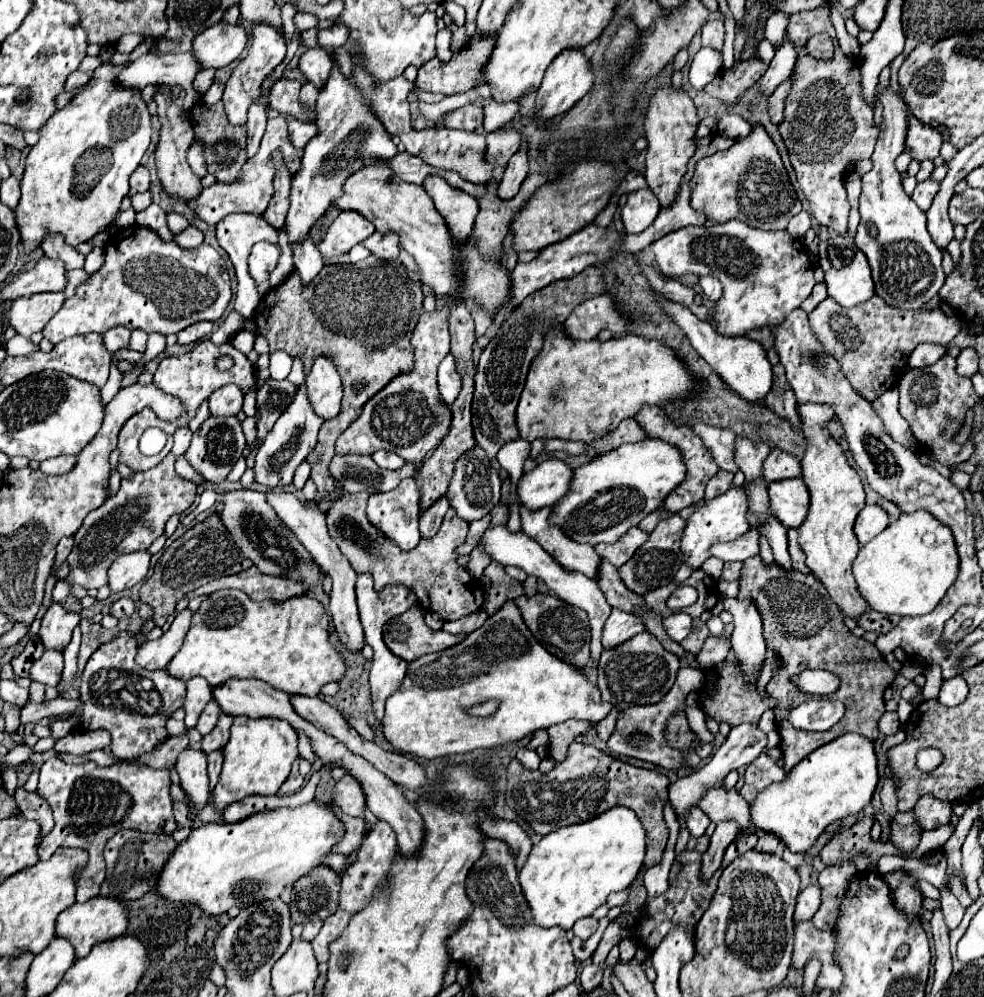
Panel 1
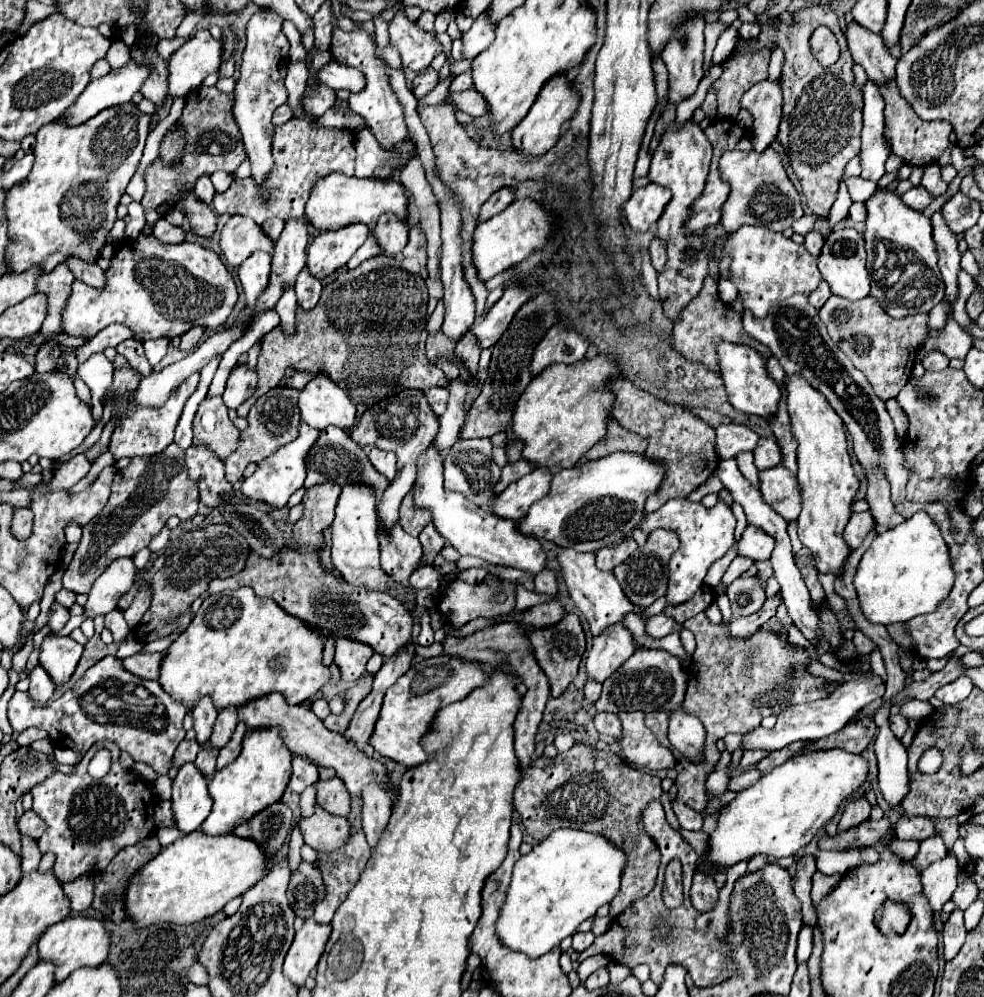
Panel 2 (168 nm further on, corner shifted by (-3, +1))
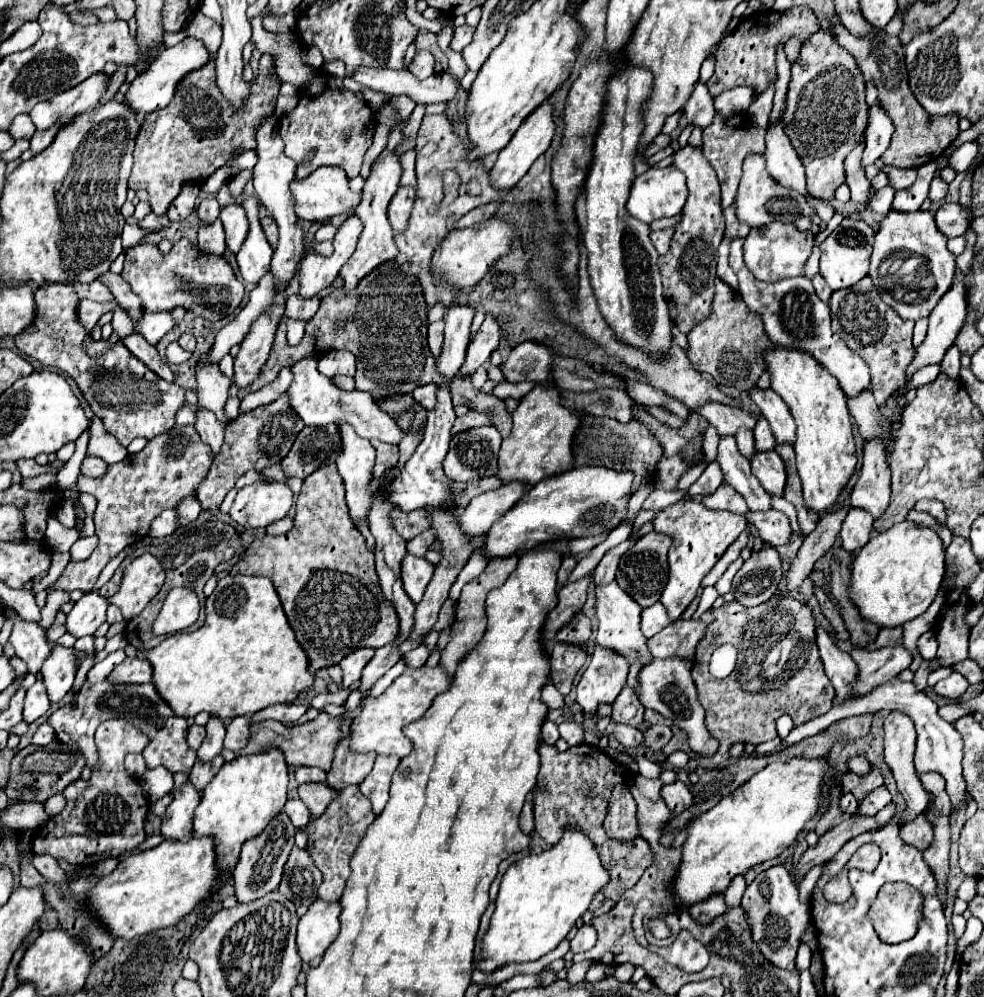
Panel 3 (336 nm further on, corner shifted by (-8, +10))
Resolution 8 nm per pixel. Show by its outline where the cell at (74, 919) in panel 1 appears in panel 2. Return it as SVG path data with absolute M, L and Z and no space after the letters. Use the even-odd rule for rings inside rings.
M77 915L51 925L39 939L39 959L53 959L57 963L57 981L69 977L75 969L87 965L101 965L111 949L111 933L105 929L105 921L97 917Z

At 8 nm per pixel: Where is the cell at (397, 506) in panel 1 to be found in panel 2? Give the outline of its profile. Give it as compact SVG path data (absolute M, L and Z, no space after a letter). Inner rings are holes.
M399 523L391 529L377 529L381 543L381 567L385 573L393 575L393 579L401 579L401 583L409 583L409 575L419 567L421 559L421 543L417 537L403 531Z

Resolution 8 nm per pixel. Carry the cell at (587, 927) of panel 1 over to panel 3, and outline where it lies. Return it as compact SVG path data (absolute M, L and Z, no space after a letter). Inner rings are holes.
M584 924L582 928L578 928L576 936L570 940L570 950L576 952L586 952L596 944L596 934L594 934L594 926Z

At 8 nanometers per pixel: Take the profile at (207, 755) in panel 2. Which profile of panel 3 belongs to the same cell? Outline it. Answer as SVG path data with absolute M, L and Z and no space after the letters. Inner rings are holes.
M222 756L214 758L214 762L196 762L194 768L192 768L192 772L190 772L190 782L194 784L194 788L198 792L202 792L210 784L210 780L218 774L218 770L222 768L222 764L224 764Z

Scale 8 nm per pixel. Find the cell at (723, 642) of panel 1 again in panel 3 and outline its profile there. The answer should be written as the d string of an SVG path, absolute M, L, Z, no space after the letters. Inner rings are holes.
M846 498L836 512L824 514L820 518L816 530L804 538L804 544L802 544L794 564L790 564L790 570L786 572L786 580L788 580L786 588L788 590L798 588L802 584L802 580L812 572L814 562L834 546L848 510L850 510L850 498Z

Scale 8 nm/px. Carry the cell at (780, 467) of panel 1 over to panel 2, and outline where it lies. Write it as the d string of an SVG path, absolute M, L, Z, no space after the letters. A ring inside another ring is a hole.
M761 439L757 451L753 451L755 455L755 467L759 471L765 469L773 469L779 467L783 463L783 455L781 455L781 447L775 439Z

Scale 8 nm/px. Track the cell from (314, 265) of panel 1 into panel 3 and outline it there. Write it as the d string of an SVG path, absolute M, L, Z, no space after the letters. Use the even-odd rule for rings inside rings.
M290 296L286 302L286 318L294 318L294 320L304 320L308 322L316 310L320 306L320 298L310 298L310 302L302 302L302 298L298 296Z

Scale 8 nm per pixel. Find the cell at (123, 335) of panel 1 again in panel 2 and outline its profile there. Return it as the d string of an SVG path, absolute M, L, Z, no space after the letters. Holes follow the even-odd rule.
M125 339L125 341L119 343L115 349L117 349L117 353L123 355L123 357L129 361L129 365L131 365L133 369L137 369L141 375L149 375L149 373L153 371L153 367L149 365L149 361L147 361L147 357L145 357L145 353L143 353L141 341L137 341L137 339Z

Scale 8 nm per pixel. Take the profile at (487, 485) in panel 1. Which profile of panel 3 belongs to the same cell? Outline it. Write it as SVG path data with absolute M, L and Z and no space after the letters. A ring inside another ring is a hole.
M478 426L478 428L452 436L450 450L444 458L444 472L446 472L448 480L468 482L468 480L478 480L482 476L494 476L494 470L498 464L500 442L502 442L502 438L494 426Z

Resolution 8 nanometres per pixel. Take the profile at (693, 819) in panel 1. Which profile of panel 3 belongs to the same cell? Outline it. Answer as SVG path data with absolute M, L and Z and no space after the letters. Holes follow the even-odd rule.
M680 780L664 784L660 790L660 796L674 814L678 814L678 810L686 810L686 806L690 806L690 790Z

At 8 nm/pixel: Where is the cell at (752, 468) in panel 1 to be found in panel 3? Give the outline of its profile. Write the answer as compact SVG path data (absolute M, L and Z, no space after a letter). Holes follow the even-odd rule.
M718 402L704 404L704 406L696 408L694 412L698 412L712 426L716 426L716 430L718 430L720 436L728 436L728 434L732 436L742 426L746 426L746 428L752 430L754 424L756 424L756 420L746 410L734 408L734 406L724 406L724 404L718 404Z

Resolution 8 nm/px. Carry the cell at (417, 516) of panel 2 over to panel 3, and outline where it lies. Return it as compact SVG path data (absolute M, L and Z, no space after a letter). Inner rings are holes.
M392 510L390 518L392 518L392 526L398 530L398 534L406 542L416 538L420 532L430 528L430 520L426 518L424 510L414 510L410 514L402 514L402 510Z

